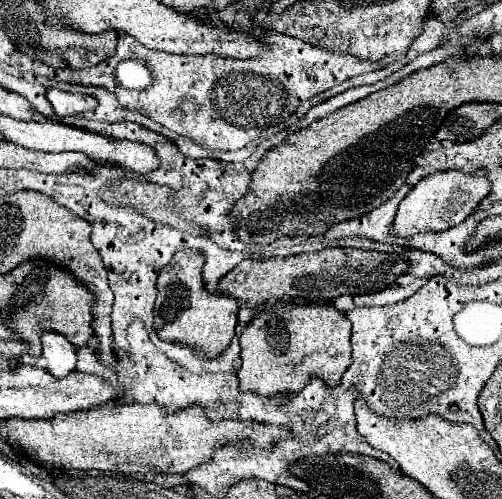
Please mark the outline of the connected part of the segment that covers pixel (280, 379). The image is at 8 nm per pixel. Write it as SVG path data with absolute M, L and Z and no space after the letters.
M277 302L255 314L251 324L243 328L241 342L241 368L237 372L241 392L253 392L259 396L279 398L297 394L311 378L321 378L329 388L337 388L343 372L351 366L351 322L333 304L289 304Z

